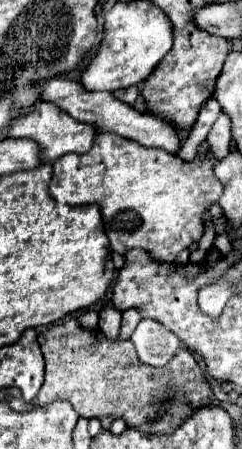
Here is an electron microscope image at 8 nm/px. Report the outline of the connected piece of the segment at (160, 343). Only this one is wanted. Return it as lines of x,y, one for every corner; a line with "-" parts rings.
142,319
132,333
132,343
142,363
162,367
180,348
180,339
154,319

